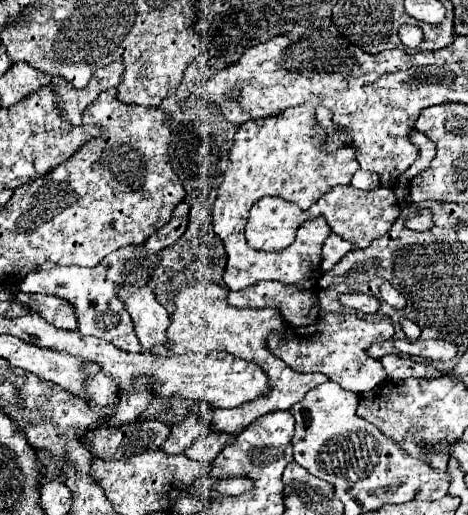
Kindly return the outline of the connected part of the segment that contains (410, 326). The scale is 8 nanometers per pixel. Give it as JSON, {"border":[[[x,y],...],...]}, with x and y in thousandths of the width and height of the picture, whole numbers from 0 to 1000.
{"border":[[[859,617],[859,621],[855,621],[855,633],[859,633],[859,641],[863,641],[863,649],[872,652],[876,664],[889,664],[889,660],[897,656],[897,649],[902,649],[897,633],[889,633],[889,625],[880,625],[880,621],[872,621],[872,617]]]}

